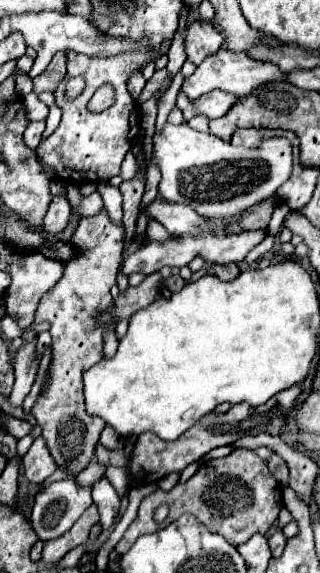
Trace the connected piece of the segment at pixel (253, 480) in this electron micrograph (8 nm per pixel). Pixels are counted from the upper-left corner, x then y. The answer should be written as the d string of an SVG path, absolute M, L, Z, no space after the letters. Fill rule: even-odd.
M237 448L225 458L205 462L199 468L199 472L181 486L181 490L179 490L179 484L177 484L169 492L157 490L151 496L147 496L139 506L137 518L131 522L125 536L119 540L115 552L119 556L125 554L125 550L129 550L133 546L137 536L157 532L157 530L171 524L173 520L177 520L185 512L193 514L209 532L221 534L229 544L239 546L239 544L247 542L257 532L265 534L271 528L271 524L277 520L281 504L283 504L281 502L281 486L273 478L273 474L269 472L267 462L263 462L253 450ZM161 504L167 504L169 514L159 524L159 522L155 522L153 514Z

